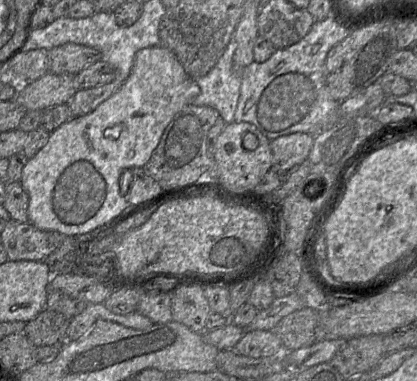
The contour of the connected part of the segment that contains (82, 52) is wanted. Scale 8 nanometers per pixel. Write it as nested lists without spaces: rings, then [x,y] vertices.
[[[66,43],[47,51],[49,73],[76,75],[102,60],[99,50],[76,43]]]

